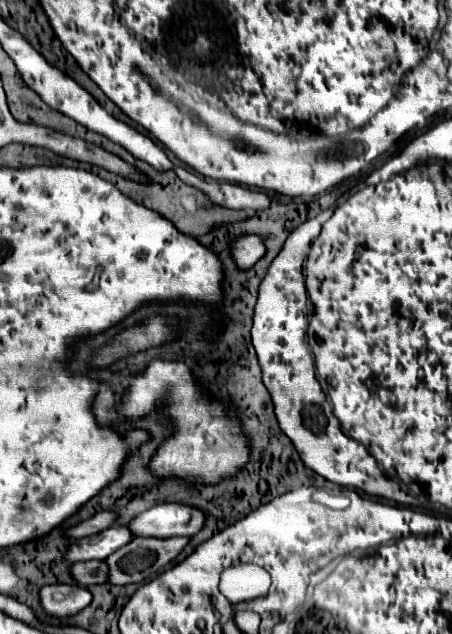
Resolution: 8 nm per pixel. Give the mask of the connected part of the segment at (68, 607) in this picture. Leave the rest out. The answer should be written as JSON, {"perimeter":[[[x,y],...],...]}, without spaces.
{"perimeter":[[[53,584],[41,588],[41,606],[45,612],[63,618],[89,606],[93,594],[81,584]]]}

